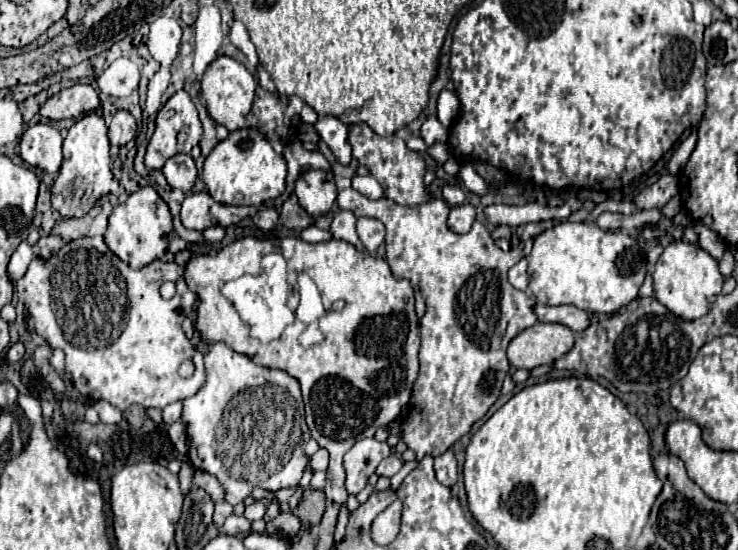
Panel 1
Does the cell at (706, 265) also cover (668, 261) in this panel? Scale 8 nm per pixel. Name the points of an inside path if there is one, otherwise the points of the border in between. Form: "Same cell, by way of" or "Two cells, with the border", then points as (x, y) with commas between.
Same cell, by way of (687, 264)

